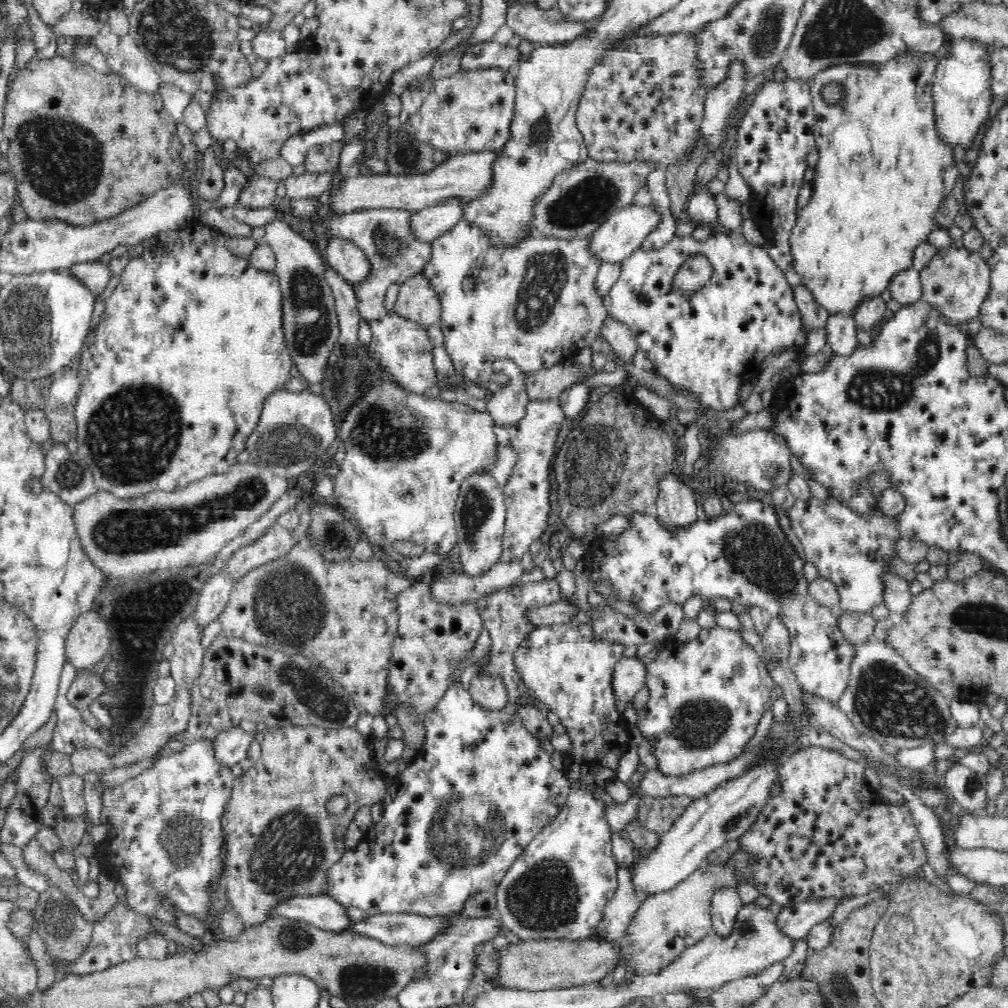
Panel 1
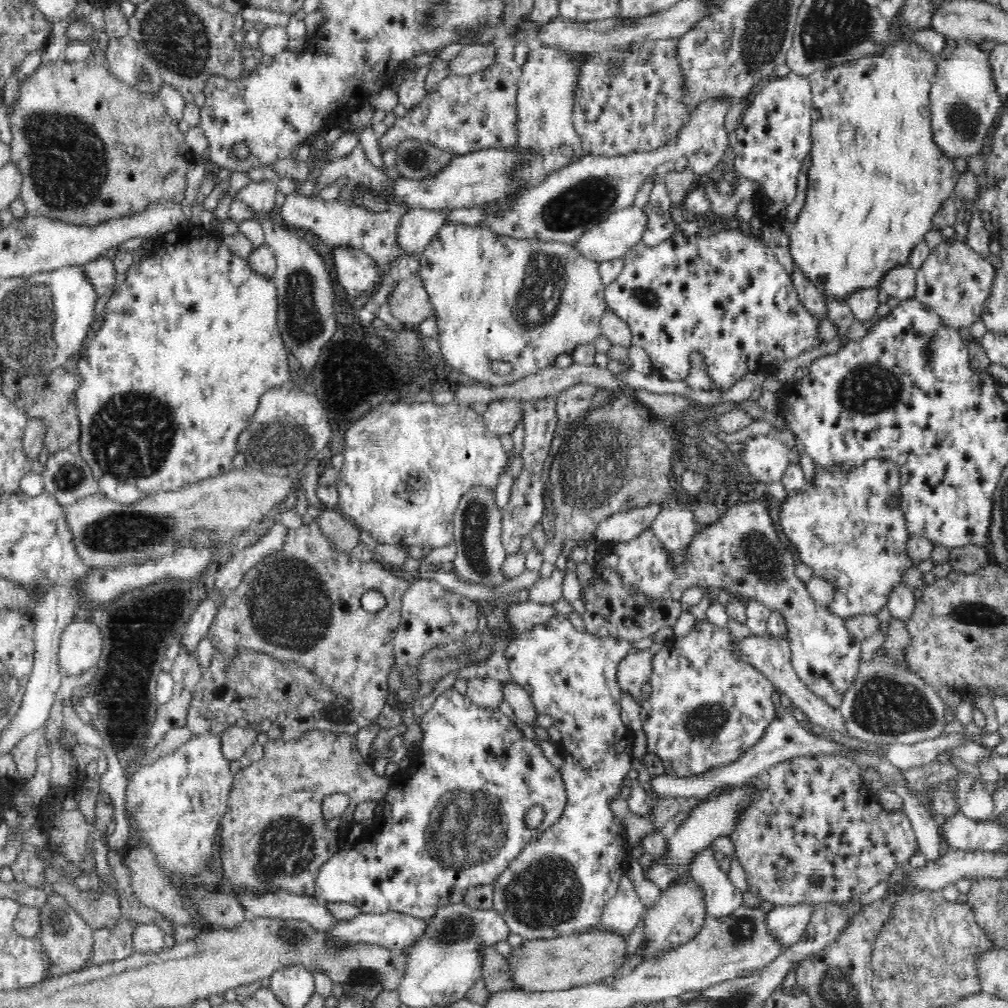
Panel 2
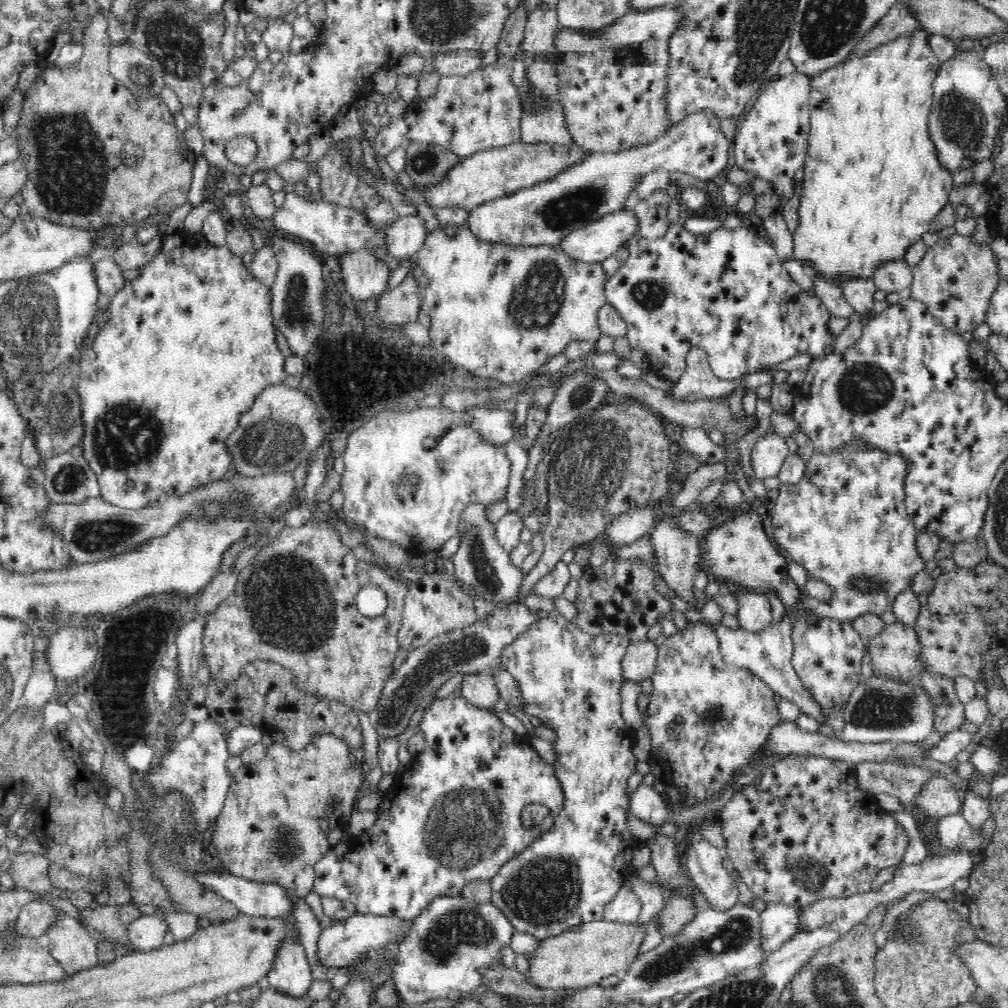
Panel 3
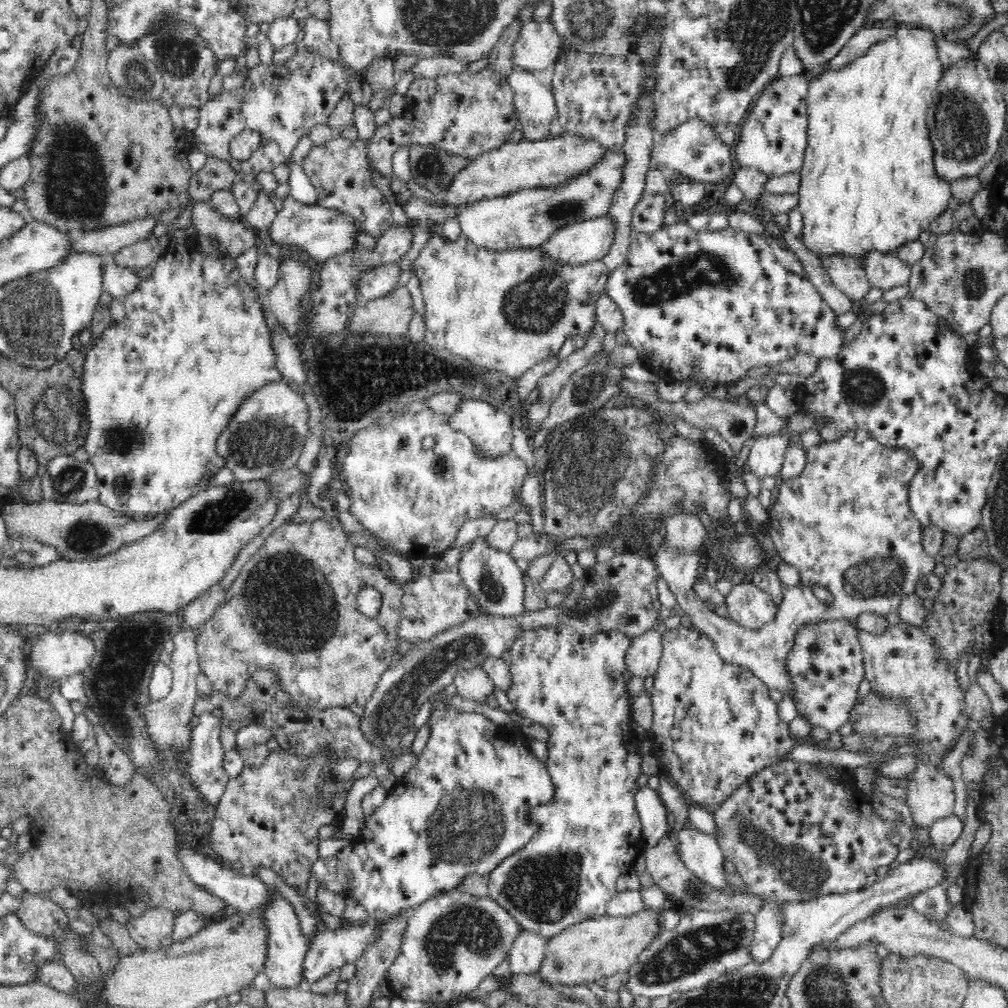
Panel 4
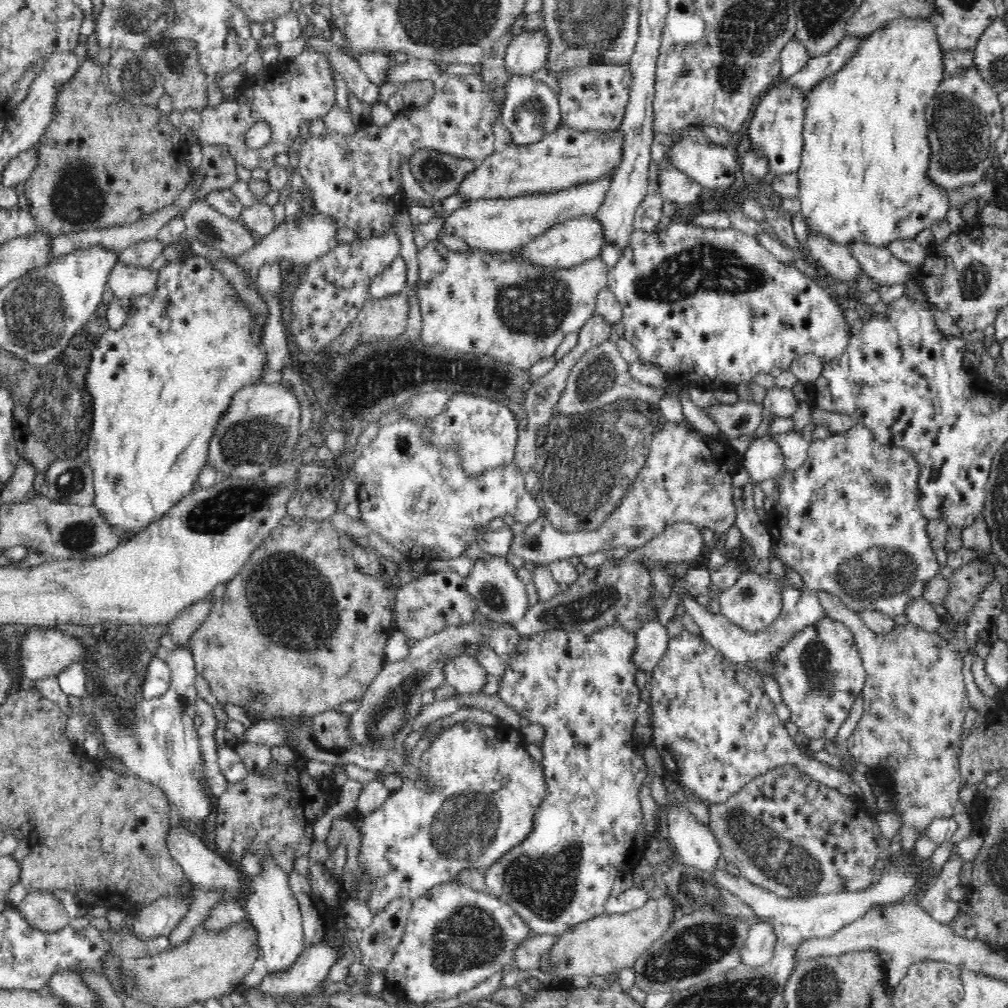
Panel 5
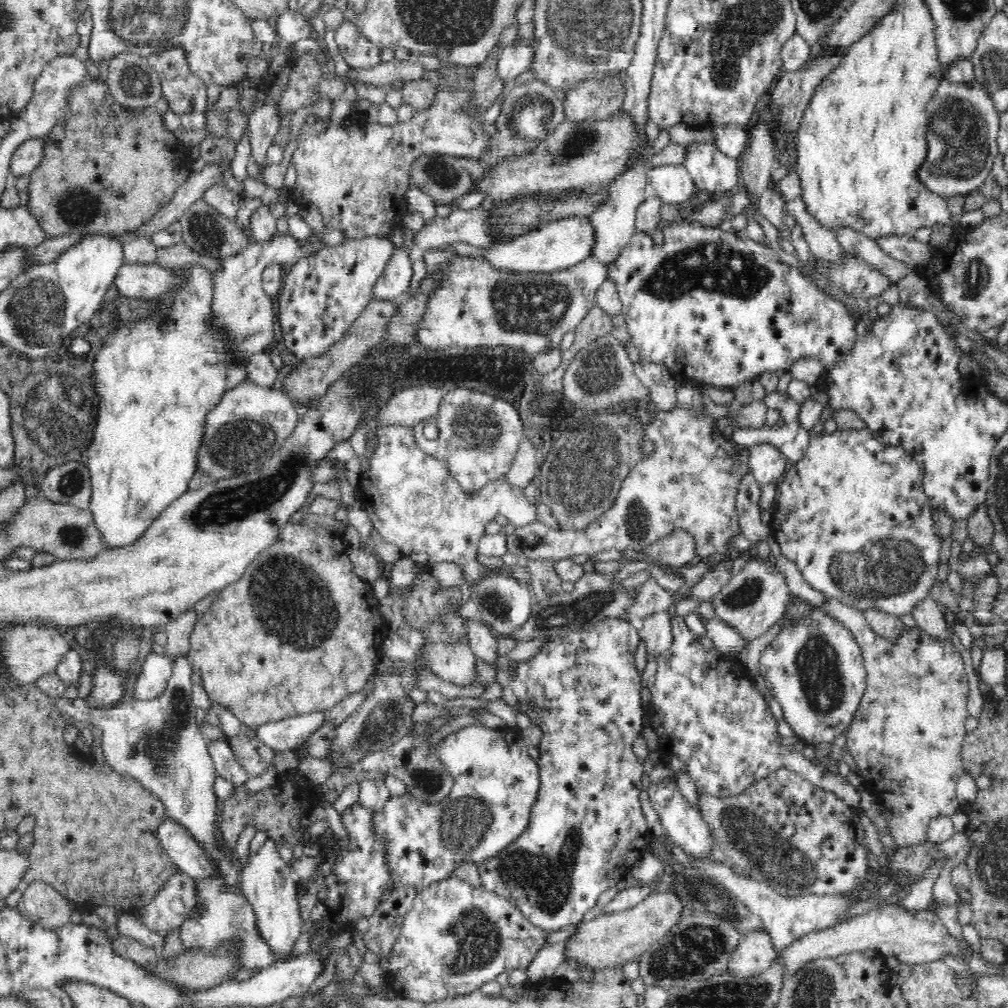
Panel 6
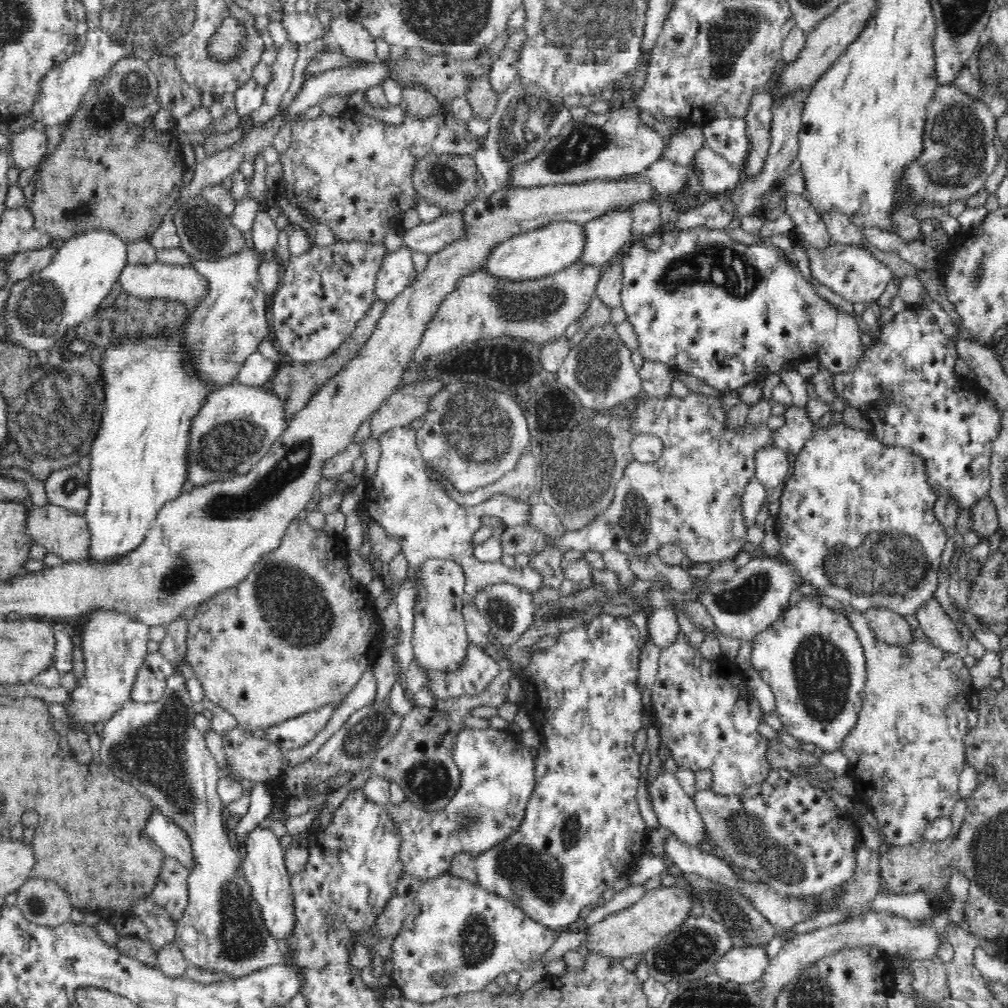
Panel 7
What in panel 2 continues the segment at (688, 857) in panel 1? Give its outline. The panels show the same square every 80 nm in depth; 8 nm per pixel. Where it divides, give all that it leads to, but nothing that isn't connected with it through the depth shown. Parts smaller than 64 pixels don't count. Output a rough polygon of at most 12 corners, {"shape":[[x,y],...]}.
{"shape":[[732,785],[698,804],[644,876],[662,890],[691,858],[728,836],[752,787]]}

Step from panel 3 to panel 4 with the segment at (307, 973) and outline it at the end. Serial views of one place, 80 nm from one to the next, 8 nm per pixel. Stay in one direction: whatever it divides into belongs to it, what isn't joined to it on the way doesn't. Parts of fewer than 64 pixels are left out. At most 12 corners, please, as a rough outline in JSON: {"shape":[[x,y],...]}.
{"shape":[[276,885],[254,916],[266,931],[263,972],[297,988],[308,950],[296,907]]}

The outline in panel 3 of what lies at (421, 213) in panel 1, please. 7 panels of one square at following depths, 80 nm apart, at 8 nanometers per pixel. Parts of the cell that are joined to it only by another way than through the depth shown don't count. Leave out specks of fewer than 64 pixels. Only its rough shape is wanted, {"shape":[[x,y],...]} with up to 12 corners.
{"shape":[[417,212],[386,231],[386,256],[416,255],[428,234]]}

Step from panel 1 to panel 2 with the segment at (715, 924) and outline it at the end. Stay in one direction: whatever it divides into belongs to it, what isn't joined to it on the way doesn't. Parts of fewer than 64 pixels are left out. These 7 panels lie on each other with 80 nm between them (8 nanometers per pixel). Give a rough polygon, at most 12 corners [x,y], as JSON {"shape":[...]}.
{"shape":[[714,847],[688,869],[707,912],[727,917],[743,894],[718,866]]}

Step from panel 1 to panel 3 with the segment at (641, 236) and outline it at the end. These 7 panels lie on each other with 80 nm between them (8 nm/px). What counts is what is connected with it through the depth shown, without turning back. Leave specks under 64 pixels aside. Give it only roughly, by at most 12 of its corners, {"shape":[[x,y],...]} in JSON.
{"shape":[[630,209],[561,236],[572,261],[602,263],[637,232]]}

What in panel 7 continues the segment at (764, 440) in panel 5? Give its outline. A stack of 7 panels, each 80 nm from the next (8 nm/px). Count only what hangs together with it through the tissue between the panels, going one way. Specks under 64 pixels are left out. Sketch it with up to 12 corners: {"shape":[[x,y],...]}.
{"shape":[[758,450],[756,478],[767,490],[791,476],[789,454]]}

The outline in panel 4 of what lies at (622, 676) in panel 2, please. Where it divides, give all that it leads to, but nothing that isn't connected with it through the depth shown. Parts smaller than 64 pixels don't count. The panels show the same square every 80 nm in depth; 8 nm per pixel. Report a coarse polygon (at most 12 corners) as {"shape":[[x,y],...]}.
{"shape":[[650,627],[632,639],[628,669],[651,679],[659,667],[662,634]]}

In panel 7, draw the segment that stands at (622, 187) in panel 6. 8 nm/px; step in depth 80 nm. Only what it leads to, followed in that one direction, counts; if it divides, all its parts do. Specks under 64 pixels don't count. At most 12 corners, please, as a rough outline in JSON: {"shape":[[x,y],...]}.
{"shape":[[630,210],[583,225],[574,266],[603,269],[635,239]]}

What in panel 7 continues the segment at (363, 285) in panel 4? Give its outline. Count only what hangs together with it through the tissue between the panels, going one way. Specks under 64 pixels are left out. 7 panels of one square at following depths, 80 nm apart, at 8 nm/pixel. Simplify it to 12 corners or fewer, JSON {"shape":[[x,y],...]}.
{"shape":[[409,248],[386,254],[375,278],[392,300],[416,275]]}

